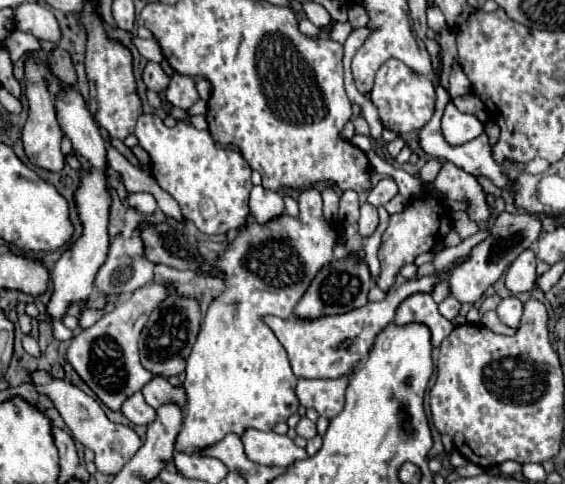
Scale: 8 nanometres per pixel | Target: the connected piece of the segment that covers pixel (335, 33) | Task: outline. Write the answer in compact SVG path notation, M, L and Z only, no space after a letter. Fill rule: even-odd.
M348 21L335 22L335 24L331 29L330 35L333 40L341 44L344 44L350 33L351 33L351 25Z

